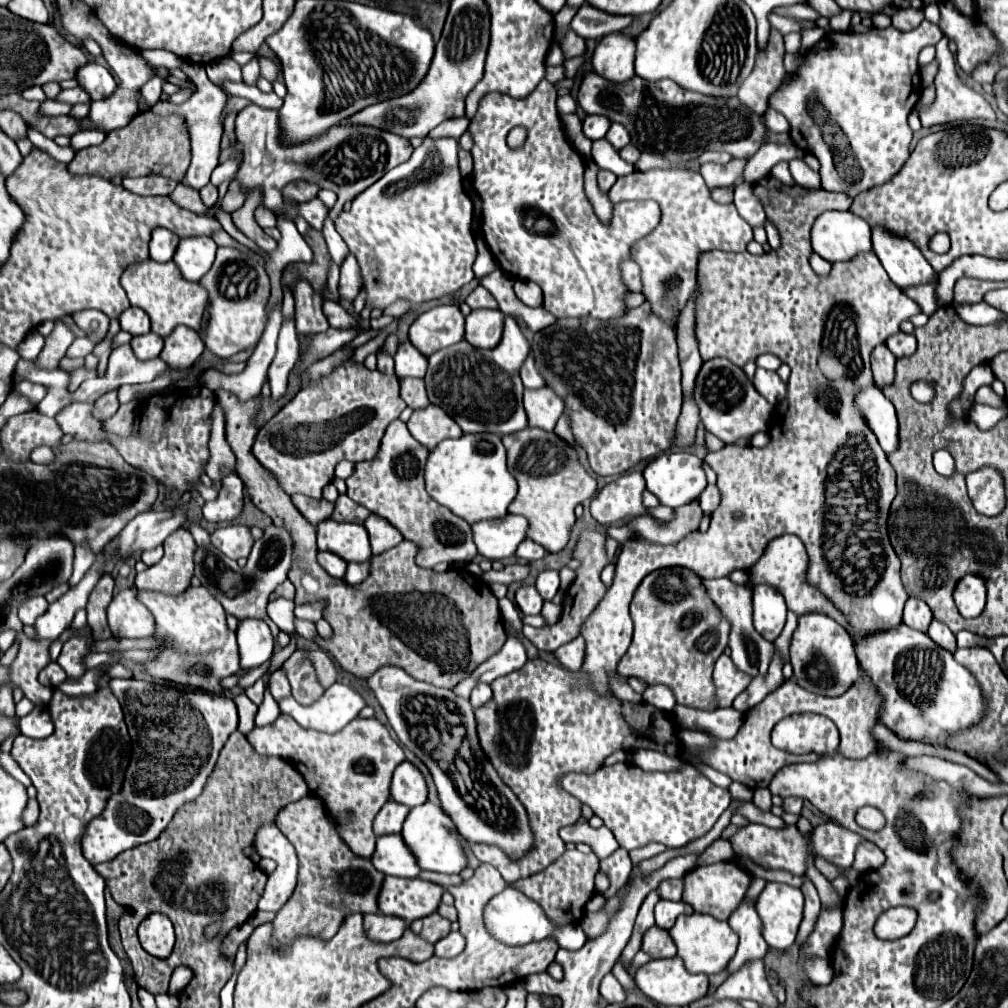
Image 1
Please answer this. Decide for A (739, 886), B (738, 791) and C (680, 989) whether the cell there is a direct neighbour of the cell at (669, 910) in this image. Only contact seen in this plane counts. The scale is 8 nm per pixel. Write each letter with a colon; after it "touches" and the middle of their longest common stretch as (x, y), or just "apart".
A: touches (687, 904)
B: apart
C: apart

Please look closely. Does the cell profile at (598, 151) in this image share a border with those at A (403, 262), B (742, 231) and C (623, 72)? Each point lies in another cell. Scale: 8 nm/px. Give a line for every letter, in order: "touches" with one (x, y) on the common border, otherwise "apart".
A: apart
B: touches (625, 174)
C: apart

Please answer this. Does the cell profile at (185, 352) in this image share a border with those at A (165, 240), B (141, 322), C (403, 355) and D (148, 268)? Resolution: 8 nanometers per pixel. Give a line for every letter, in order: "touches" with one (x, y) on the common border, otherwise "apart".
A: apart
B: apart
C: apart
D: touches (185, 326)

